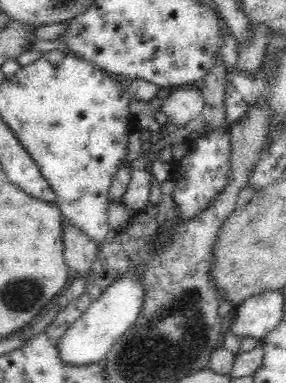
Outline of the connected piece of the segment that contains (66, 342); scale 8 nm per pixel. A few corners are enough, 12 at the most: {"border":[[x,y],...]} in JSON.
{"border":[[134,273],[70,318],[62,365],[100,363],[131,328],[144,291]]}

